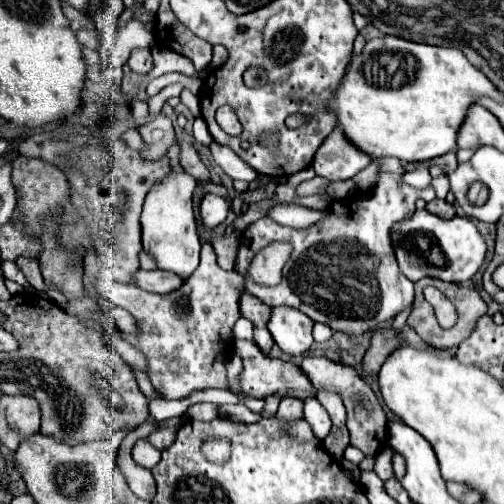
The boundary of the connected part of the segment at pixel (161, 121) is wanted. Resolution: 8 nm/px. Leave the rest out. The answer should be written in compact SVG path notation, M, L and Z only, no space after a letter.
M160 114L154 122L140 126L138 130L140 130L144 144L148 146L148 148L140 150L142 160L160 160L160 156L166 156L168 148L172 144L176 144L172 122L164 114Z

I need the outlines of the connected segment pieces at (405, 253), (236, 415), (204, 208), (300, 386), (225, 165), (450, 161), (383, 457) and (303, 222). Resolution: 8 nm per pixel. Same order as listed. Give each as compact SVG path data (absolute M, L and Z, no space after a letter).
M416 210L410 218L400 220L392 228L392 246L400 272L412 282L424 276L444 282L466 282L480 270L486 258L486 242L470 218L454 216L444 220L426 210Z
M242 402L236 406L230 406L230 404L220 406L220 416L228 416L228 418L238 420L238 422L254 422L254 412L248 410Z
M206 194L202 204L200 204L200 214L202 214L202 220L208 228L216 228L218 224L222 224L228 216L228 200L216 196L216 194Z
M252 340L234 341L234 353L242 358L242 386L244 392L256 398L266 398L276 392L302 390L314 392L312 382L292 362L274 360L262 354Z
M210 144L210 150L212 150L212 158L214 162L228 174L228 176L234 176L236 180L246 180L246 182L252 182L256 180L256 170L250 168L248 164L244 164L244 160L240 160L232 148L228 146L220 146L220 144Z
M450 151L443 156L434 158L433 164L439 165L445 171L445 174L449 174L458 166L456 153L457 151Z
M389 446L378 452L375 458L374 471L385 482L394 477L392 468L393 452Z
M276 206L270 216L278 222L278 224L286 224L286 226L294 226L294 228L302 228L302 226L310 226L314 222L318 222L320 212L318 210L310 210L304 206Z

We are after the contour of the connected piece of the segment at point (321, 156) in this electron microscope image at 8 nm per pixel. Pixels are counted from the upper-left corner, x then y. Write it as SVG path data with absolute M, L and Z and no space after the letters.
M336 126L316 152L312 168L318 176L324 176L328 180L348 180L356 172L364 170L370 162L372 158L368 154L362 154L354 144L348 144L340 132L340 126Z

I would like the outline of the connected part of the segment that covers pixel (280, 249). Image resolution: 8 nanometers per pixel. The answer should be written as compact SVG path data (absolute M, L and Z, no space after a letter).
M272 244L264 248L264 254L256 258L256 266L250 266L248 276L256 280L258 284L268 284L274 286L280 282L284 262L290 256L290 246L288 244Z

